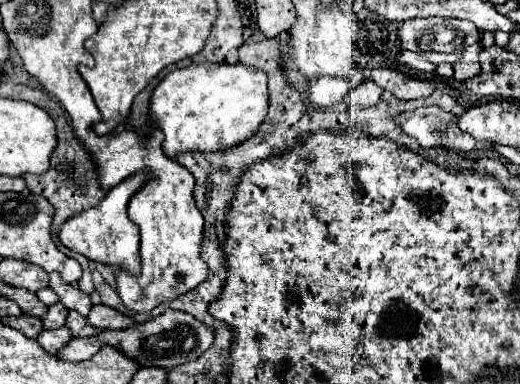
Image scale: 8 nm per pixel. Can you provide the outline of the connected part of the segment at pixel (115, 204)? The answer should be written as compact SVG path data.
M142 169L130 177L126 177L122 183L112 187L106 197L92 209L76 213L72 219L66 219L60 225L58 239L64 247L100 263L108 263L114 267L124 267L128 271L140 273L140 259L138 259L138 227L128 219L126 205L130 197L142 189L152 179L150 169Z

